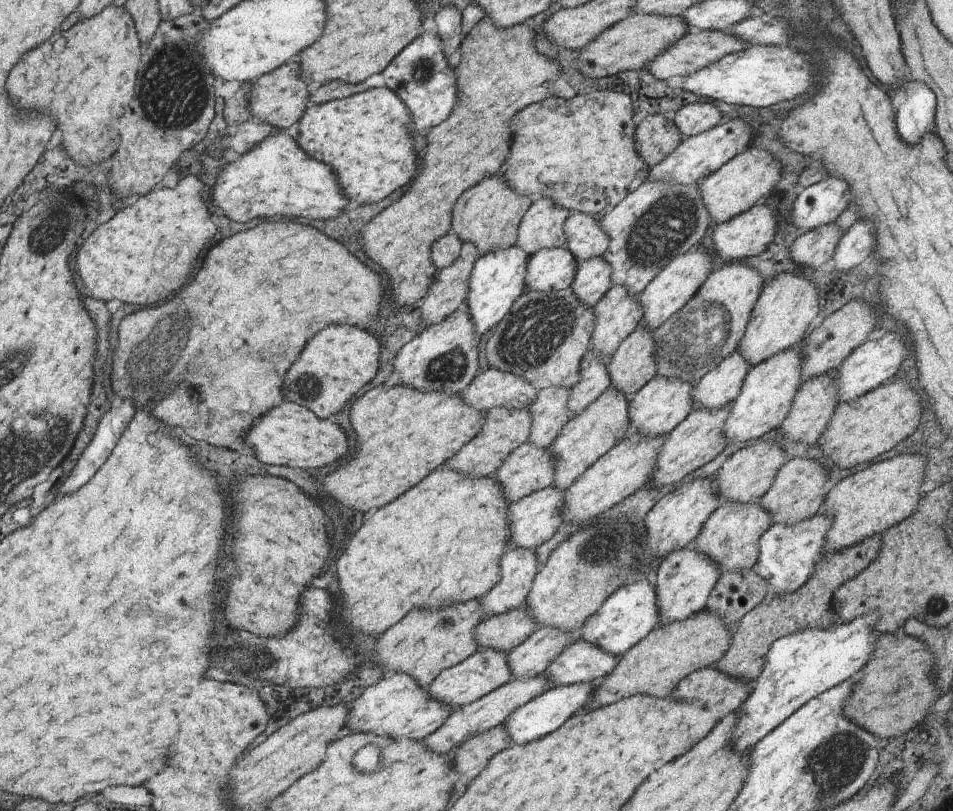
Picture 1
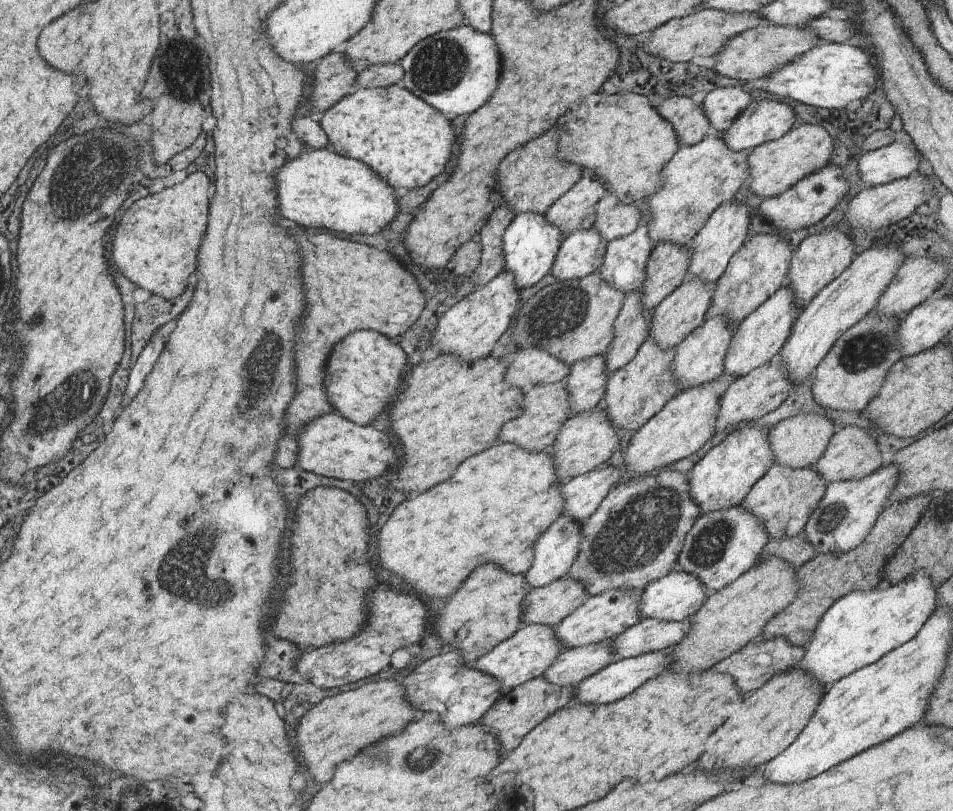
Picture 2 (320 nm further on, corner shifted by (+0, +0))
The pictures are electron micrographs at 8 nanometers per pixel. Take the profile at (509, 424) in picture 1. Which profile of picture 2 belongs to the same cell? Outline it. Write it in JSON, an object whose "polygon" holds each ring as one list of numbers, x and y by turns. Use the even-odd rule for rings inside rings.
{"polygon":[[564,379,552,384,536,385,528,390,525,393,523,415,512,419,503,426,498,442,514,443,530,452,550,451,564,421,573,416,565,384,566,380]]}

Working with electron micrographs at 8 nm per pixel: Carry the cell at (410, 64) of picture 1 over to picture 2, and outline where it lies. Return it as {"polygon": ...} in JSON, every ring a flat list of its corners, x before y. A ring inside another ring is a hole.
{"polygon":[[466,23,457,29,442,31,421,40,399,63,405,72,401,84,449,119,478,111,495,94,502,79,502,53,498,41,492,33,479,31]]}

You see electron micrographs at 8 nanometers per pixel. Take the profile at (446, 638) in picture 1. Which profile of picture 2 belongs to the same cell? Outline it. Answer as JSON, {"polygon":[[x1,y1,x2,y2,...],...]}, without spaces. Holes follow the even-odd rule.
{"polygon":[[484,563,475,568,454,595,447,598,442,614,432,621,432,631,440,636,447,649,457,647,460,654,473,664,523,626,523,600,530,589,525,574,508,572,496,563]]}

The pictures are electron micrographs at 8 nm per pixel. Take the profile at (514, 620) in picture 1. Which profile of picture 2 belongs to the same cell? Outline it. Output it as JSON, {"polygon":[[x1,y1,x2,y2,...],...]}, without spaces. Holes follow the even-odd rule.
{"polygon":[[562,577,541,587,532,587,523,600,522,624,556,626,590,598,585,584]]}

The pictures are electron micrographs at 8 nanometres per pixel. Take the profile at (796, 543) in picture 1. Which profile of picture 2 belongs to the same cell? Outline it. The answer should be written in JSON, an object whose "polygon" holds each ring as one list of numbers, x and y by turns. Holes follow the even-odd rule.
{"polygon":[[890,463,861,479,831,482,816,510,809,516,804,528,804,538,813,544,817,554,838,555,856,548,865,541,883,507,888,505,900,475,899,466]]}

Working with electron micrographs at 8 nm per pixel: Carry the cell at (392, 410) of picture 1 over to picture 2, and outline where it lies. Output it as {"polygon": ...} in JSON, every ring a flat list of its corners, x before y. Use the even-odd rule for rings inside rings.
{"polygon":[[442,353,432,361,421,361,405,378,405,388,398,394,390,408,394,432,405,445,405,456,396,468,398,480,392,482,398,490,424,492,448,480,466,459,471,458,499,440,503,426,523,415,525,393,506,381,508,362,487,356,468,362,452,353]]}

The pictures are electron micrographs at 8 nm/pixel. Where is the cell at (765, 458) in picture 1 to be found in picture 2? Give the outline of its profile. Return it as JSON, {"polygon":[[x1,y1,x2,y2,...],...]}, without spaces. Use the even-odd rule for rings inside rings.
{"polygon":[[822,412,800,413,792,418,780,421,768,432,768,442,771,446,775,462,790,468,801,469,814,466,826,450,837,426,830,416]]}

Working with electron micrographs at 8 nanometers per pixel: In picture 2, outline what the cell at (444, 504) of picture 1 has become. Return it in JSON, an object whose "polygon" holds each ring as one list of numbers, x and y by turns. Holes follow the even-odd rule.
{"polygon":[[497,442,489,449,466,459,448,480,438,483,436,488,432,488,432,490,428,490,428,492,422,492,420,496,416,496,416,498,412,498,412,500,404,500,404,502,401,502,394,509,390,520,388,520,388,522,384,524,384,528,380,530,380,538,378,538,380,562,382,562,384,568,388,568,388,570,392,570,394,574,398,574,400,578,404,578,414,590,420,592,420,595,424,597,428,596,430,599,446,599,451,597,463,586,463,582,475,571,475,568,482,566,484,563,496,563,508,572,524,575,532,566,535,542,548,530,548,527,563,514,563,504,565,502,560,492,562,484,564,484,564,480,561,480,555,471,555,462,550,451,530,452,514,443]]}

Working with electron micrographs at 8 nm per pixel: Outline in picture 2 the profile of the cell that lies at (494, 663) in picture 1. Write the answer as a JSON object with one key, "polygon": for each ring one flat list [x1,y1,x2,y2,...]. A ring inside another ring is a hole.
{"polygon":[[545,624,525,625,520,626,514,635,503,640,487,655,470,664,470,667,495,676,501,684,504,684,505,690,512,690,533,678,542,676,562,652,563,644,557,639,554,627]]}

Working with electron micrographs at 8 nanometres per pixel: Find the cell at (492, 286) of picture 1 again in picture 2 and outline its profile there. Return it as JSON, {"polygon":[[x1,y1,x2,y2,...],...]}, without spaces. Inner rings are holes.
{"polygon":[[530,211,515,215,503,236,503,253,506,260,505,270,515,274,522,292,528,293,534,284,551,272,554,259,565,237,560,228,549,223,543,214]]}

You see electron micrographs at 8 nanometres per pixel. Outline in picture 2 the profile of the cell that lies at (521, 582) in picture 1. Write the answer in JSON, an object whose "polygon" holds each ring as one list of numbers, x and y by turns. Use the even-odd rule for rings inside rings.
{"polygon":[[562,515,535,542,534,560,525,574,529,585,541,587,566,577,581,551,581,523]]}

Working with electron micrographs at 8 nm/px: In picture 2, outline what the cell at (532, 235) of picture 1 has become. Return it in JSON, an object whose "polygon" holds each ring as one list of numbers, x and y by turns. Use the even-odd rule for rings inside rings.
{"polygon":[[586,170,581,179,560,196,544,216,565,236,575,230,589,229,595,224,598,201,607,192,607,184,592,171]]}

